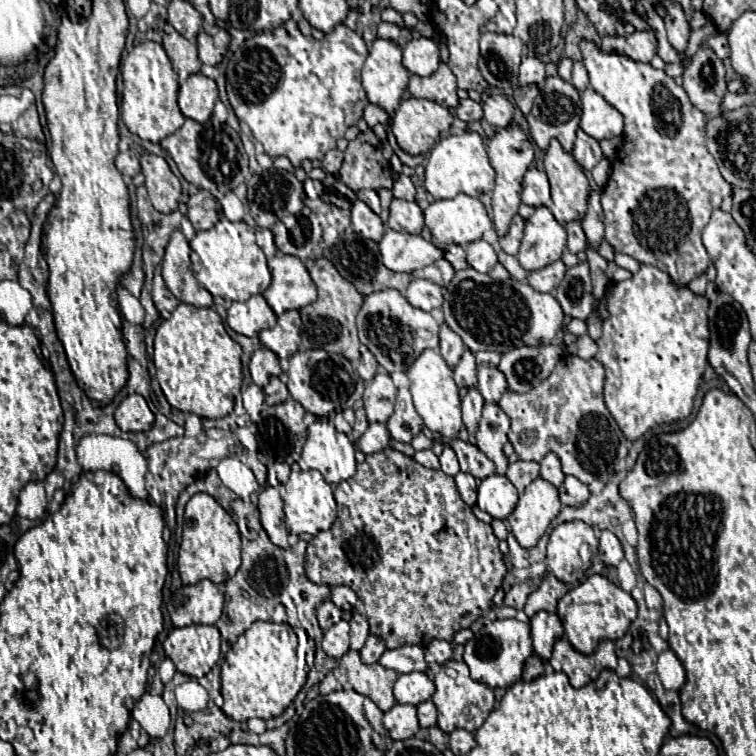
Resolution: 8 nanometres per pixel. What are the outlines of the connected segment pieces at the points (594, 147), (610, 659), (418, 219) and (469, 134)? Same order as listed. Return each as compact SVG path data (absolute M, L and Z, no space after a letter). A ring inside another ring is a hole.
M582 129L576 133L576 143L574 143L574 151L572 157L576 159L576 163L586 169L592 171L594 165L602 159L602 149L600 143L596 139L592 139L590 135L586 135Z
M562 637L552 651L552 659L550 665L556 671L562 671L568 675L570 685L580 689L590 681L596 681L602 669L616 669L616 651L612 647L612 643L602 641L598 653L594 655L582 655L578 653L566 637ZM602 653L602 657L600 657Z
M394 199L392 205L390 205L388 227L394 229L394 231L420 235L420 231L422 231L422 227L424 227L424 215L422 215L422 209L418 207L416 201Z
M466 131L460 135L448 135L434 145L426 163L424 187L434 199L452 199L458 193L480 197L482 193L490 193L494 189L494 177L496 173L488 161L482 137L474 131Z

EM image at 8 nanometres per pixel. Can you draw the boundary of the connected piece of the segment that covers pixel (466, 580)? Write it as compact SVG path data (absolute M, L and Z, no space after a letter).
M384 449L380 453L374 455L366 455L366 461L358 465L356 475L338 483L334 489L334 499L338 503L338 519L334 521L334 525L328 531L320 531L312 537L312 541L308 543L306 549L306 577L316 583L316 585L328 585L328 587L336 587L336 585L346 585L350 587L356 595L356 611L360 615L364 615L370 623L370 633L378 635L380 639L384 639L388 649L398 649L402 645L414 643L424 647L428 641L432 639L444 639L444 641L452 641L454 633L460 629L468 629L478 617L486 615L486 611L490 611L492 607L492 597L496 593L496 589L502 585L504 577L506 577L506 565L502 559L502 553L498 549L498 539L492 531L490 525L478 521L472 513L472 509L460 499L460 493L456 489L454 477L446 475L442 469L426 469L422 467L418 461L414 461L412 457L406 457L400 451L394 449Z

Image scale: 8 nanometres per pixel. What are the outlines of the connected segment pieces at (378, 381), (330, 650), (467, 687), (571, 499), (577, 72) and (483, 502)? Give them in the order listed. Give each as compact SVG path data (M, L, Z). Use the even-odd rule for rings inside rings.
M380 371L364 389L364 409L368 415L368 421L374 423L386 423L388 417L394 411L396 401L396 385L392 383L390 375L386 371Z
M340 621L324 631L322 649L328 657L340 659L350 649L350 625L346 621Z
M446 661L436 673L434 685L436 691L432 695L432 701L438 709L438 727L446 733L452 733L454 729L466 729L474 733L494 709L494 691L484 683L474 681L464 661Z
M568 475L564 479L564 483L558 491L560 491L560 501L564 505L570 505L570 507L582 507L582 503L586 503L586 499L590 497L588 487L572 475Z
M576 61L574 63L574 71L572 71L572 81L570 81L580 93L588 87L588 73L586 73L586 67L580 63L580 61Z
M490 475L478 485L478 507L494 519L506 519L518 503L516 487L504 475Z

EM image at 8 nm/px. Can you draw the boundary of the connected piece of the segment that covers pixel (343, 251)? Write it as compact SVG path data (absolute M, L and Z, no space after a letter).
M352 235L352 237L342 237L334 247L332 247L332 257L330 261L334 263L334 267L338 269L338 273L350 281L356 291L360 295L370 295L374 291L382 291L382 289L388 289L388 287L394 287L398 289L400 293L406 291L408 283L410 283L410 275L408 273L394 273L390 269L384 267L382 263L382 257L380 257L380 251L378 251L378 245L370 239L362 239L358 235Z

